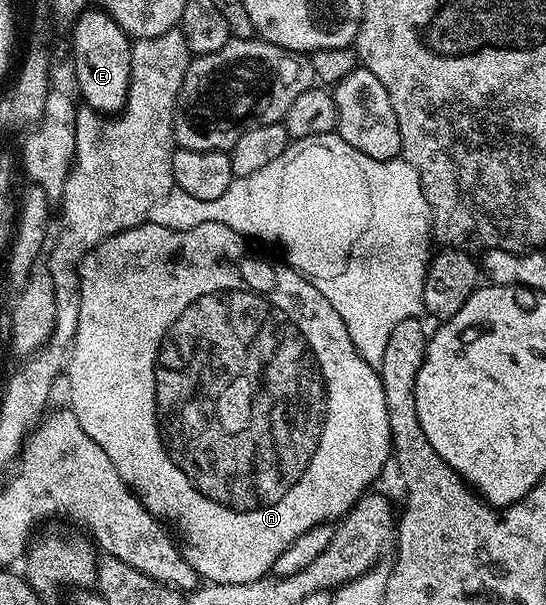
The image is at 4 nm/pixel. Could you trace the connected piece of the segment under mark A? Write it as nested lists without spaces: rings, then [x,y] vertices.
[[[145,222],[106,238],[96,247],[95,252],[88,252],[80,264],[82,311],[78,313],[78,334],[74,338],[72,356],[68,359],[66,369],[68,396],[72,399],[70,407],[72,413],[78,418],[82,430],[86,430],[86,434],[90,434],[90,438],[94,438],[94,442],[98,442],[98,446],[102,446],[102,450],[106,450],[110,462],[114,462],[114,470],[118,470],[120,477],[139,496],[148,511],[157,520],[171,525],[174,532],[174,527],[176,527],[177,533],[175,532],[175,535],[184,547],[183,553],[186,562],[190,562],[190,566],[194,566],[197,577],[213,584],[249,584],[269,575],[278,554],[282,554],[282,550],[286,550],[290,546],[290,542],[294,542],[294,538],[298,538],[298,534],[306,534],[306,530],[310,530],[314,526],[336,522],[347,516],[348,511],[360,501],[361,495],[375,485],[372,483],[379,478],[380,471],[387,464],[390,464],[390,457],[394,452],[392,435],[390,434],[390,414],[386,414],[386,394],[382,390],[379,371],[371,368],[366,362],[366,358],[362,358],[362,354],[358,354],[354,342],[350,342],[350,334],[346,334],[346,322],[342,322],[342,318],[338,318],[334,306],[330,306],[330,302],[326,302],[326,298],[322,298],[318,289],[301,272],[296,272],[283,262],[275,264],[274,261],[267,260],[264,256],[255,256],[248,247],[250,244],[245,237],[230,230],[230,226],[222,226],[222,222],[202,222],[202,226],[194,226],[190,230],[170,230],[166,226]]]

